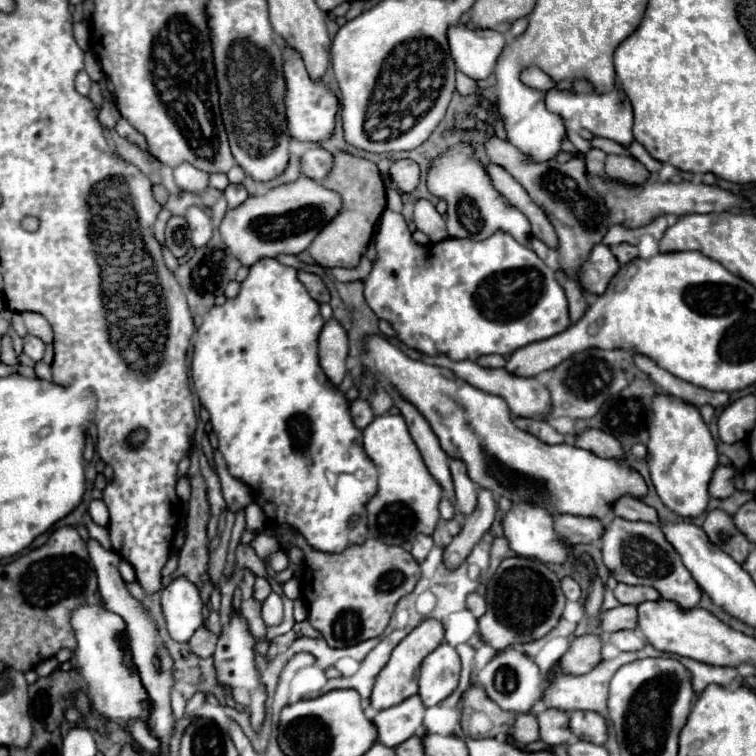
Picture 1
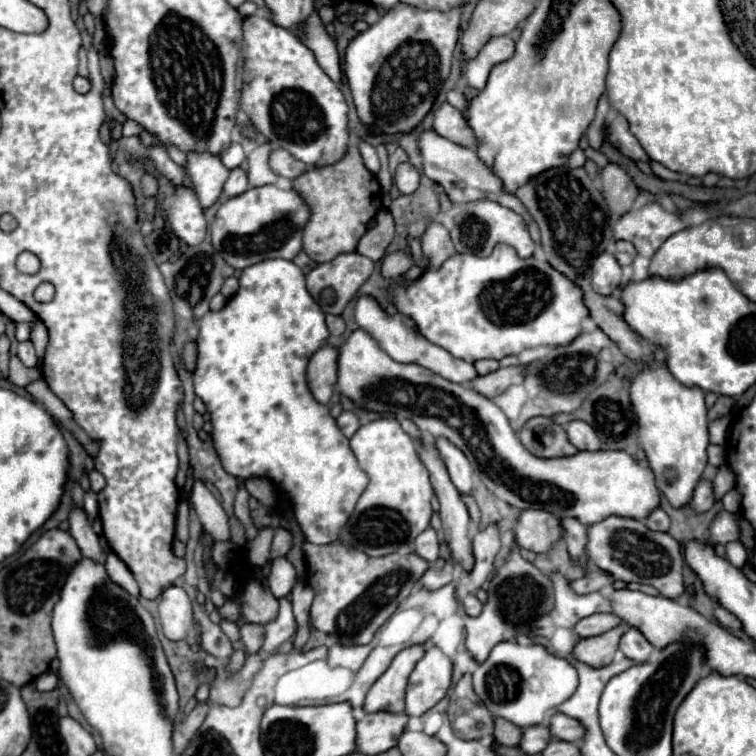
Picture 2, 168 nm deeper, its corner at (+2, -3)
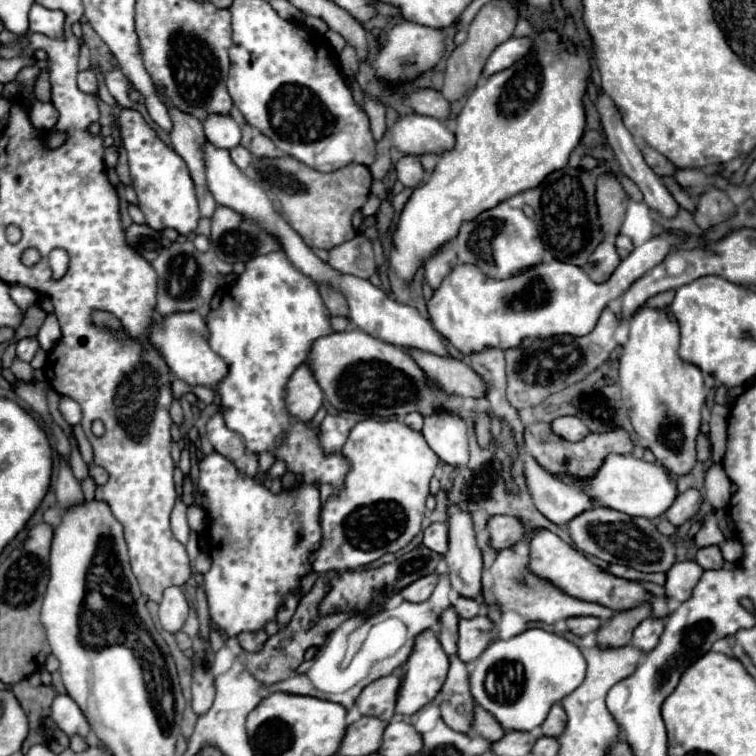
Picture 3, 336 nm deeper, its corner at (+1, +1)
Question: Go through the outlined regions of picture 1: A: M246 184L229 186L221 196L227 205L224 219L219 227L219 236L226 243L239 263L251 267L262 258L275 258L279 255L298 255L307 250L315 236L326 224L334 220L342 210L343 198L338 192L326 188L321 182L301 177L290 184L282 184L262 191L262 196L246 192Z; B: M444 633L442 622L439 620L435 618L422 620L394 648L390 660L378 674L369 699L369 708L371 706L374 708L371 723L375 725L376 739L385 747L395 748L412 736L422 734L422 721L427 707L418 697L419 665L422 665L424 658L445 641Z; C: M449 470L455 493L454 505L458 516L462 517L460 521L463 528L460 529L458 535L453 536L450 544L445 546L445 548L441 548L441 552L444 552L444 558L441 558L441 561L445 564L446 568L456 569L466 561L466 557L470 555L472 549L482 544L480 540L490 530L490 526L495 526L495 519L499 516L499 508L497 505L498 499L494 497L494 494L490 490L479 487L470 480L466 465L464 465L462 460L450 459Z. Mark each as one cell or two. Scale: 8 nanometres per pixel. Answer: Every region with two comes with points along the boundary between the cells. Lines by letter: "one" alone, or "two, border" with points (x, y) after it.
A: two, border (251, 193), (236, 207), (226, 209)
B: two, border (417, 693), (394, 705), (374, 712)
C: two, border (479, 487), (476, 492), (475, 507), (467, 516), (462, 517)

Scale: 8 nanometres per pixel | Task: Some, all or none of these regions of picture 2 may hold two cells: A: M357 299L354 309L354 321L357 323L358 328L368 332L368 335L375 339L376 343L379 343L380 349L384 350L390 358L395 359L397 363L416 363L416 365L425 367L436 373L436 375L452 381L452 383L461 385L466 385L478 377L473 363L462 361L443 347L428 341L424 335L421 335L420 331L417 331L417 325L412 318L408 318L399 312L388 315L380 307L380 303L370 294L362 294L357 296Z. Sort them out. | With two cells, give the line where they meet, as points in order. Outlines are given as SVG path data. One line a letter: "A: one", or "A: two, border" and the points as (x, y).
A: one

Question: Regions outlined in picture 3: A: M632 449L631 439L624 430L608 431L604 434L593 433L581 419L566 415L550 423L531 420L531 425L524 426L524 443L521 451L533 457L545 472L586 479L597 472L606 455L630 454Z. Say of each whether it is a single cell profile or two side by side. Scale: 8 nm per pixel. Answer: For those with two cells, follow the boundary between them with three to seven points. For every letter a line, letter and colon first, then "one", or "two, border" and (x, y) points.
A: two, border (550, 423), (551, 427), (560, 436), (571, 441), (578, 441), (591, 432)

